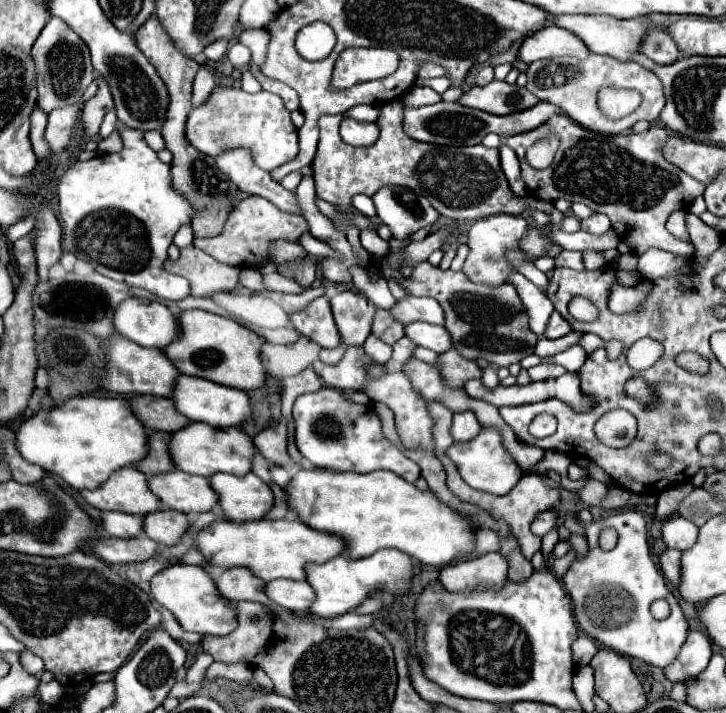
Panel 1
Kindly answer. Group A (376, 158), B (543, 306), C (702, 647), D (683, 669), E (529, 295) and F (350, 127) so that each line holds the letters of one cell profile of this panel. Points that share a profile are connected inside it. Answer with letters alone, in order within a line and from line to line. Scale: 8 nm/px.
A
B E
C D
F

